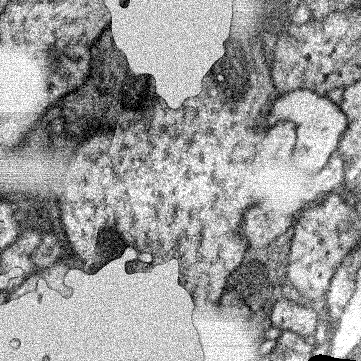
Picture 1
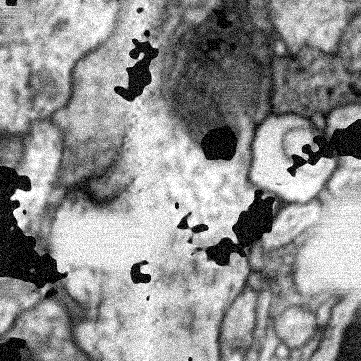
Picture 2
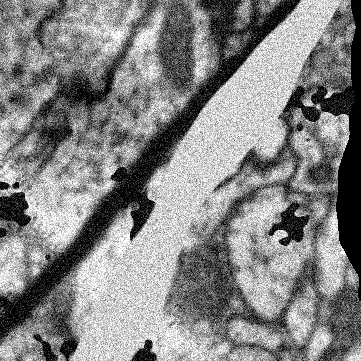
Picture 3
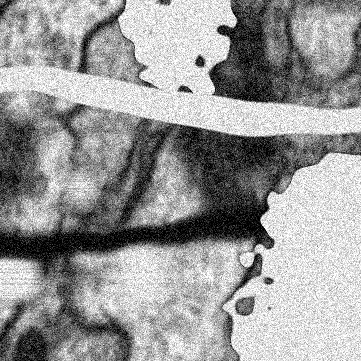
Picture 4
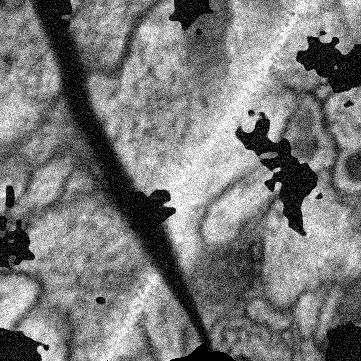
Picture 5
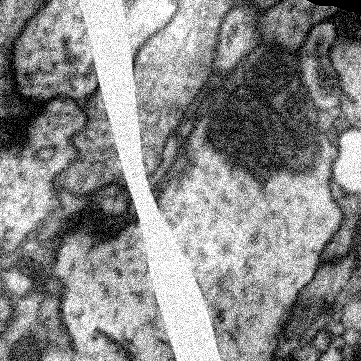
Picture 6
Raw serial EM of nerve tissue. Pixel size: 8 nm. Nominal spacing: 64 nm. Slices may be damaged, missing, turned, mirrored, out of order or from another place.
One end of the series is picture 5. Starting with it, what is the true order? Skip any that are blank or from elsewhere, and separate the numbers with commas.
5, 3, 1, 2, 4, 6

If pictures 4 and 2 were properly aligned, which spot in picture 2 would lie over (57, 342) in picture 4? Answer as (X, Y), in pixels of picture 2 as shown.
(49, 360)

